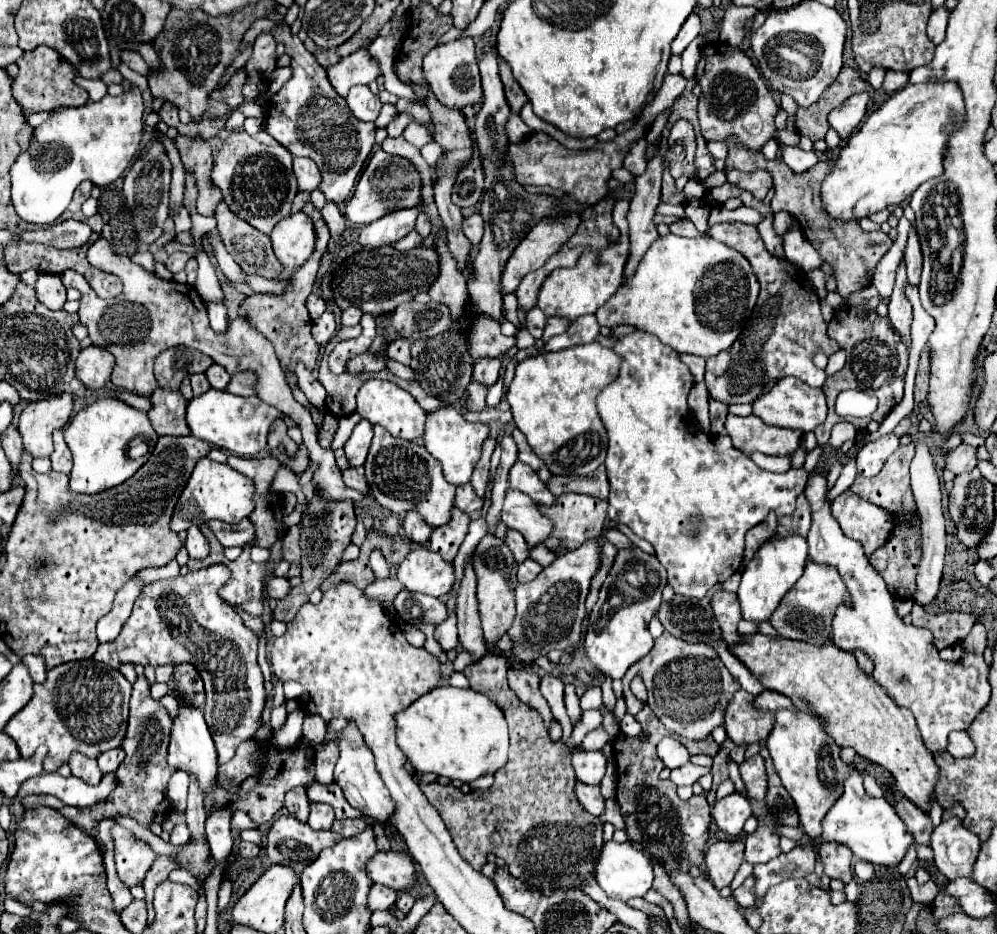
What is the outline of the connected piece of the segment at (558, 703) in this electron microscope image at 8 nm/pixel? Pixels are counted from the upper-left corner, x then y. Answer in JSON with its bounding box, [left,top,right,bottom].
[540,674,572,740]

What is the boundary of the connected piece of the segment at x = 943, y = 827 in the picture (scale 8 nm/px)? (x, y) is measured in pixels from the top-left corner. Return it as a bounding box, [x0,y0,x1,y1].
[932,818,980,878]

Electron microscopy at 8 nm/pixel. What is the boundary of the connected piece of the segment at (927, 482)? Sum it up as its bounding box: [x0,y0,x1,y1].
[910,440,946,606]

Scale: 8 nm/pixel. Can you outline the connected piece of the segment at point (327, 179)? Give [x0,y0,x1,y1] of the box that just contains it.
[266,4,376,204]

